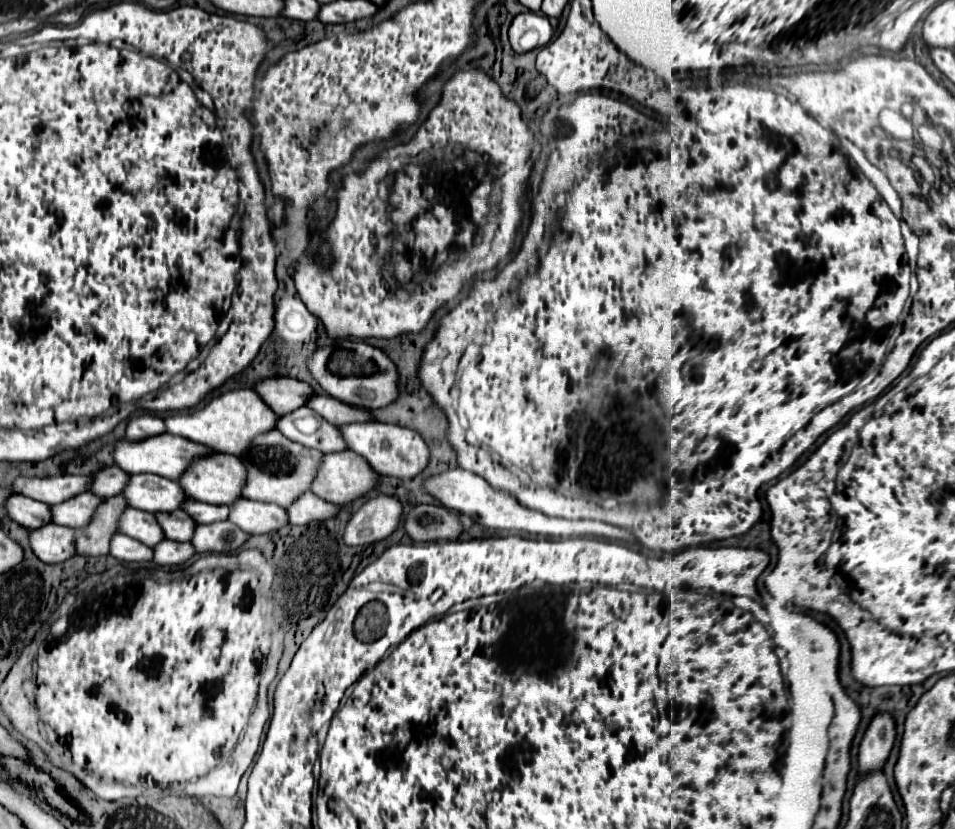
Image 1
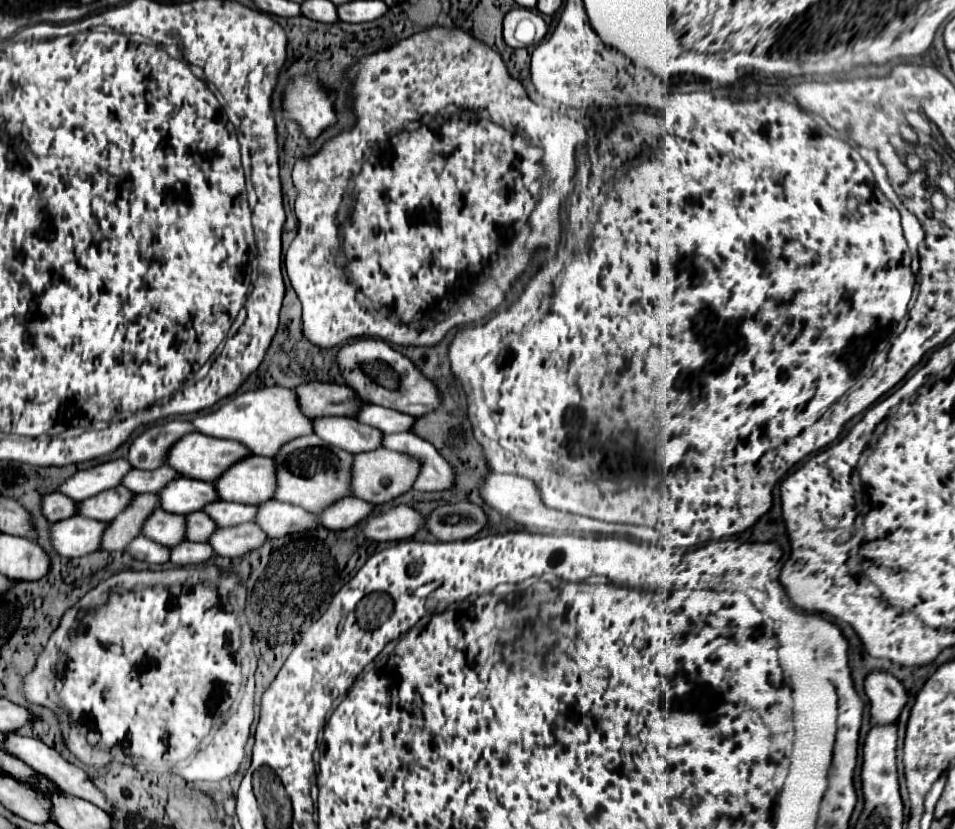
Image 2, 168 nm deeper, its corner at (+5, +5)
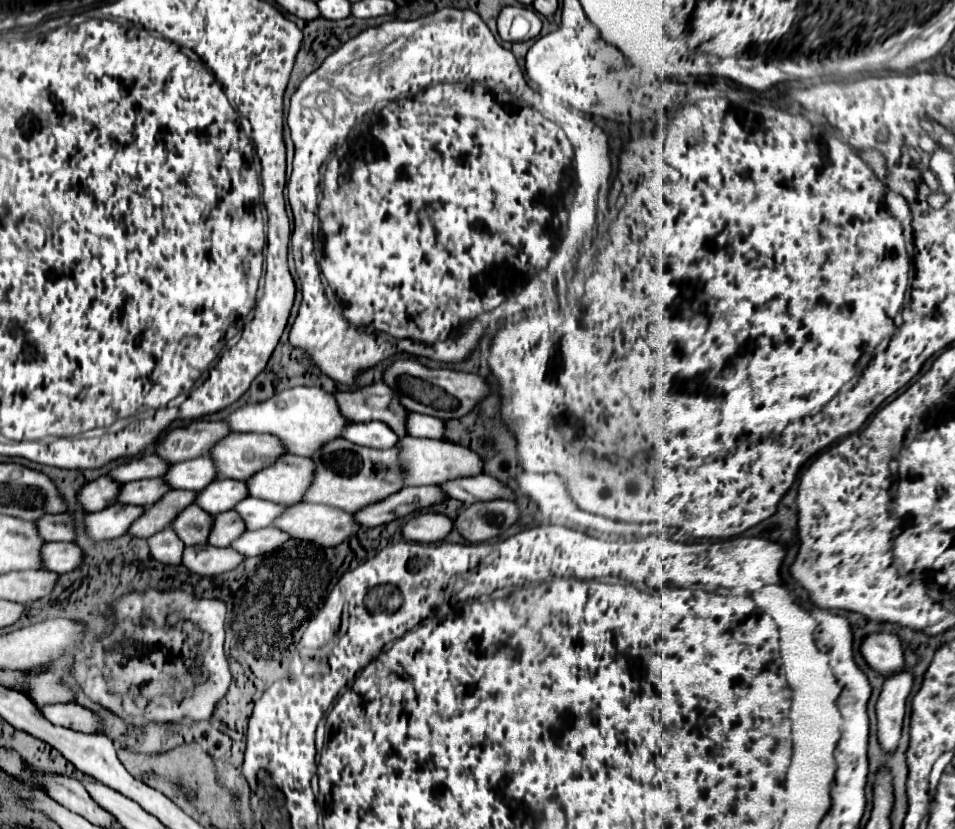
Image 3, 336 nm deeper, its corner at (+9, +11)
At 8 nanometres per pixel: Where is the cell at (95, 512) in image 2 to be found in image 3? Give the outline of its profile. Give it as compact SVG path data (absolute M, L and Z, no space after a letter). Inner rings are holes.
M150 478L150 480L136 480L128 482L122 486L118 502L122 504L138 504L138 506L152 506L156 504L166 492L172 488L160 478Z

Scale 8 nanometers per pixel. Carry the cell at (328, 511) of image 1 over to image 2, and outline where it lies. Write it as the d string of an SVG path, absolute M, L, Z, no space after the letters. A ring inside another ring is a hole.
M346 496L346 498L336 500L328 508L324 508L322 512L316 512L316 518L320 520L320 524L324 528L346 530L346 528L358 524L360 520L364 520L372 512L372 508L374 506L368 502L360 502L358 498Z

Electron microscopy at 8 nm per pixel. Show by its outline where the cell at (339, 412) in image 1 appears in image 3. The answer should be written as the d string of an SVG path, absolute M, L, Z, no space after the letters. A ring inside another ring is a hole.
M410 414L408 418L408 434L418 436L418 438L434 438L434 440L446 440L446 422L438 420L434 416L424 416L424 414Z

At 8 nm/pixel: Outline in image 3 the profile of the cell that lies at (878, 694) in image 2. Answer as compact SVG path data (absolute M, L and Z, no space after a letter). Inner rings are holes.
M876 632L866 636L860 652L866 662L886 678L904 668L904 648L892 632Z

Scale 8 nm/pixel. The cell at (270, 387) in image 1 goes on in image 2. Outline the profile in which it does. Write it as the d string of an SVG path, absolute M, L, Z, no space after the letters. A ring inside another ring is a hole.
M306 382L294 388L298 406L308 418L336 414L336 416L354 416L362 402L354 392L344 384L328 382Z

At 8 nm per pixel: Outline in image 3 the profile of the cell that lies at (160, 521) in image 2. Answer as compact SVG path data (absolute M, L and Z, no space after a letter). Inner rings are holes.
M192 504L178 514L178 518L172 522L172 528L176 530L176 534L182 538L186 546L196 546L196 544L204 546L208 544L212 524L214 524L214 516L204 512L198 504Z

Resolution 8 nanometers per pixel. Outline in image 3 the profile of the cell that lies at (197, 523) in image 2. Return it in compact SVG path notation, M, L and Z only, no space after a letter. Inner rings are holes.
M222 512L214 516L214 526L210 532L210 544L212 546L230 546L236 536L242 536L246 532L246 524L238 512Z

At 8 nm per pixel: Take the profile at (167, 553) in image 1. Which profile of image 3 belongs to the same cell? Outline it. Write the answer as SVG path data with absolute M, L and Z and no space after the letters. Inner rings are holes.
M188 546L184 550L182 564L200 576L218 576L222 572L234 570L244 562L244 554L232 548L214 548L206 546Z

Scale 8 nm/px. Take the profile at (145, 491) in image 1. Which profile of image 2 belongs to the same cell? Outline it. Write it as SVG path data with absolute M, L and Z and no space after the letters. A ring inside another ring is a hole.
M174 478L164 488L156 492L162 510L172 514L190 514L192 510L200 510L208 502L218 500L216 490L212 490L210 482L192 480L192 478Z

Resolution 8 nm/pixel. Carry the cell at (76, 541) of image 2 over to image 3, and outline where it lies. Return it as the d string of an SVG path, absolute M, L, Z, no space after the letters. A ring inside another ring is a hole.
M112 504L100 512L86 516L86 528L92 540L118 538L128 532L128 528L144 514L146 508L132 504Z

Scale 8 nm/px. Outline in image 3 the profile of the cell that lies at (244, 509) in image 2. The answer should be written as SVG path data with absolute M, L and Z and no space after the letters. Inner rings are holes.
M246 498L236 506L236 512L244 516L248 530L260 530L272 526L274 520L284 514L284 510L286 510L284 506L260 498Z

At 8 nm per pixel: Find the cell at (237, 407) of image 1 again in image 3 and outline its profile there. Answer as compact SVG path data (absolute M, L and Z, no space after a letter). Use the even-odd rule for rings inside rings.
M306 386L278 392L262 404L246 404L240 410L232 412L226 418L226 422L234 432L274 434L284 442L290 454L298 454L298 456L312 456L324 444L342 438L342 432L346 430L346 426L350 426L350 420L346 420L340 414L334 394L320 388L306 388Z

